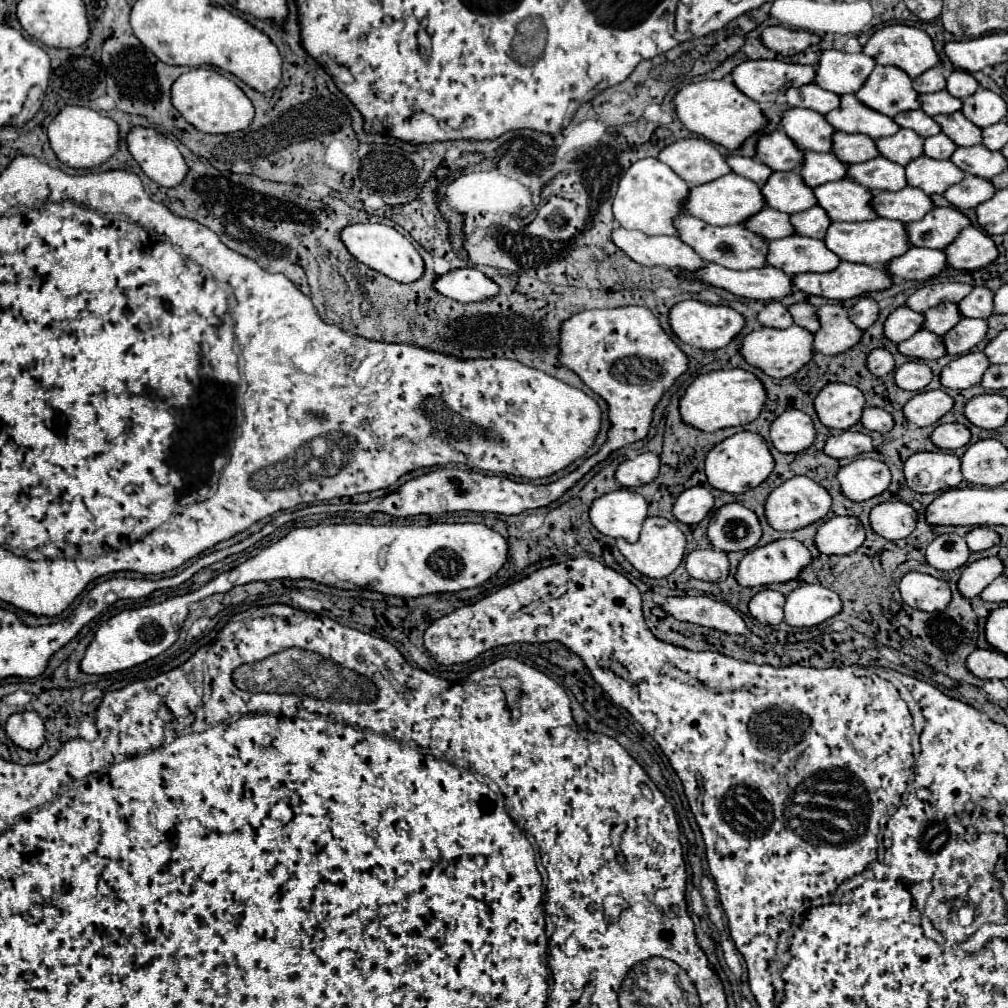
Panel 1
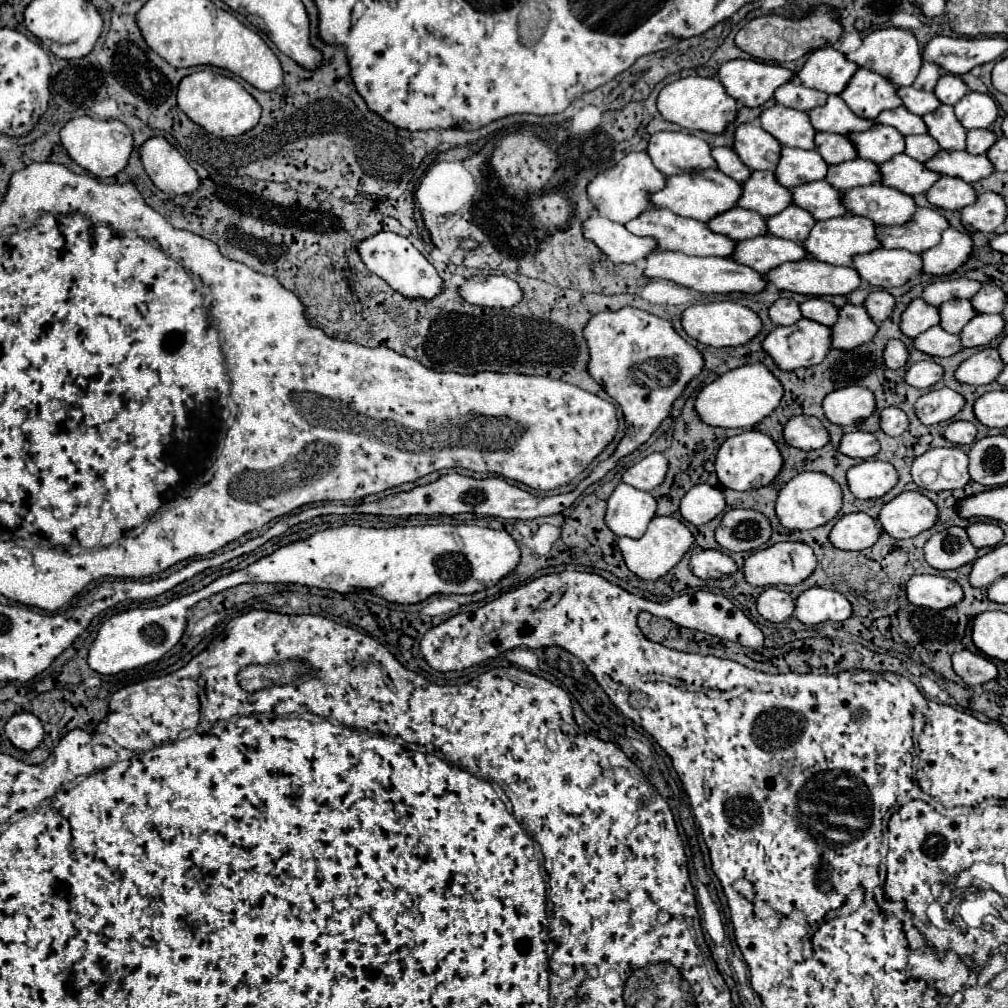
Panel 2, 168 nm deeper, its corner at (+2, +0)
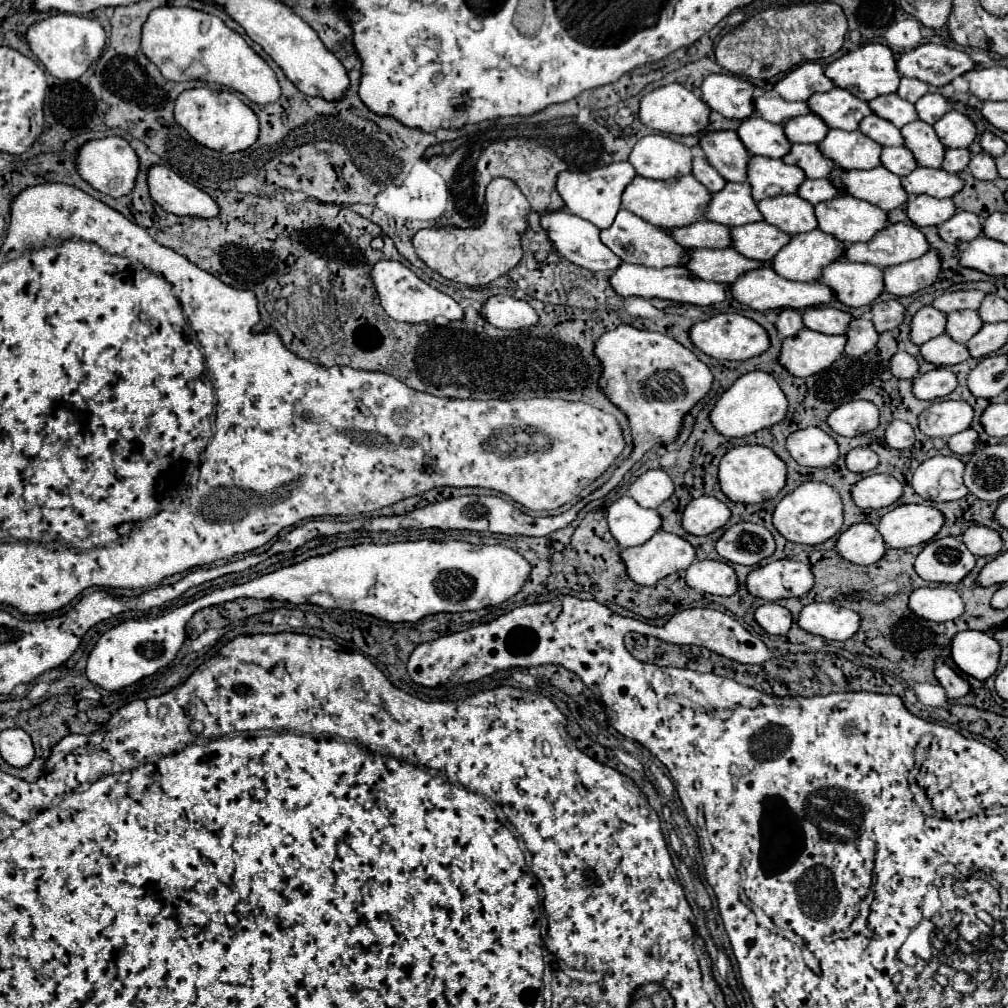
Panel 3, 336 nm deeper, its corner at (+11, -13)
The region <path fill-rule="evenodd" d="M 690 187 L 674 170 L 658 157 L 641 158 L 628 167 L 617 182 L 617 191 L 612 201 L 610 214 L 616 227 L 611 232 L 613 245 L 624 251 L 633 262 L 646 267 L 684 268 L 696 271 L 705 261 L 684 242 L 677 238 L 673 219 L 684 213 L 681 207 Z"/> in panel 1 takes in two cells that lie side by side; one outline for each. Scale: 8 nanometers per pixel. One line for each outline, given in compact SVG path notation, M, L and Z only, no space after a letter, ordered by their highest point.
M658 157L641 158L628 167L617 182L617 191L612 201L610 214L614 223L626 230L640 230L649 235L677 235L673 219L684 213L681 207L690 187L674 170Z
M616 225L611 232L611 240L617 249L642 266L696 271L705 265L705 261L690 246L684 245L677 235L649 235Z

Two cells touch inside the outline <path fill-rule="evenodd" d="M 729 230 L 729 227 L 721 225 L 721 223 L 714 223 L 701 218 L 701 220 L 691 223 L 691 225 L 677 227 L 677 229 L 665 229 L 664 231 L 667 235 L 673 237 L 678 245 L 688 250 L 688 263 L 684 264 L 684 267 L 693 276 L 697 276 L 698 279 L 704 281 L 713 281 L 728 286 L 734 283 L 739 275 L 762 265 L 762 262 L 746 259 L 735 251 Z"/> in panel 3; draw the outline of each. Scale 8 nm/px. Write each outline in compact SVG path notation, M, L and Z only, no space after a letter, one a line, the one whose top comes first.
M701 218L701 220L677 227L677 229L665 229L665 233L675 239L678 245L685 250L690 249L723 249L732 247L732 240L729 234L730 228Z
M732 246L723 249L690 249L688 263L684 264L684 267L698 279L728 286L734 283L739 275L761 265L762 262L746 259Z

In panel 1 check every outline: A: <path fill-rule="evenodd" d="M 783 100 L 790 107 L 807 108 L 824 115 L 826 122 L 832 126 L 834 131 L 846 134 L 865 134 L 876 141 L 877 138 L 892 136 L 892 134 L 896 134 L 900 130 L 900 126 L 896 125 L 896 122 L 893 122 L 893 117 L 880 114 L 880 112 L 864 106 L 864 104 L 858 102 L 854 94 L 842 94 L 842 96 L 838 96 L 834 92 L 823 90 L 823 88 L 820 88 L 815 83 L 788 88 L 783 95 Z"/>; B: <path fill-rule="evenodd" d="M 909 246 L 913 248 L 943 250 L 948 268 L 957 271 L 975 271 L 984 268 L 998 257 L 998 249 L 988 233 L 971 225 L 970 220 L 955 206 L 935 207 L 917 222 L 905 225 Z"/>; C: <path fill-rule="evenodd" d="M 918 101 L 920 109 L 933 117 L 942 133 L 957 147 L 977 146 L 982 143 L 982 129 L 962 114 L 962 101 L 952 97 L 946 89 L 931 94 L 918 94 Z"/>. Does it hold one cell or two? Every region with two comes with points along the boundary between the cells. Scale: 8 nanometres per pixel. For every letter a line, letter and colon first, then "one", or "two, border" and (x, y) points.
A: two, border (840, 96), (839, 104), (824, 115)
B: two, border (971, 225), (966, 225), (943, 251)
C: two, border (960, 111), (938, 113), (932, 116)

